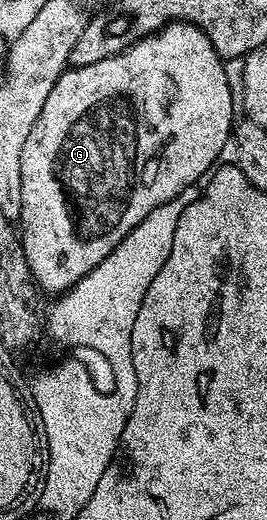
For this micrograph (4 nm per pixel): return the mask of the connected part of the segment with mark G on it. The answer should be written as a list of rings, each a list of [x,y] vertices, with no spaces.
[[[170,22],[156,34],[137,40],[119,55],[111,56],[93,65],[72,66],[64,71],[57,85],[53,85],[52,92],[46,98],[44,108],[41,109],[32,132],[26,138],[21,154],[21,213],[18,218],[18,222],[23,223],[21,246],[24,249],[25,261],[28,262],[31,277],[44,292],[70,291],[77,281],[81,281],[81,277],[85,277],[85,273],[101,265],[101,261],[105,261],[105,257],[109,257],[109,253],[113,253],[117,244],[134,227],[141,225],[141,221],[145,221],[145,217],[153,213],[153,209],[157,209],[165,201],[173,201],[177,196],[190,192],[190,187],[199,178],[202,180],[220,162],[219,154],[226,147],[228,150],[229,140],[233,135],[233,124],[237,119],[227,84],[229,72],[223,67],[226,67],[224,60],[220,59],[209,37],[200,27],[186,22]]]

